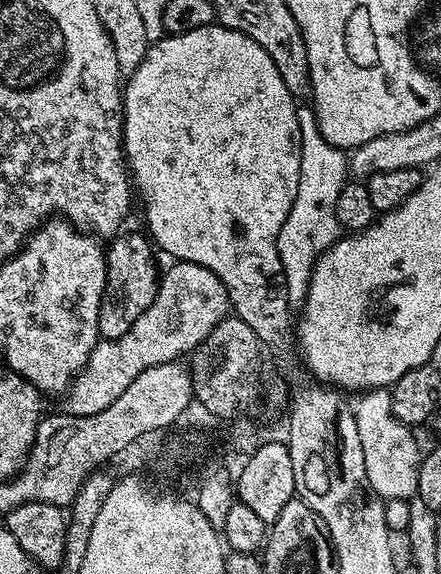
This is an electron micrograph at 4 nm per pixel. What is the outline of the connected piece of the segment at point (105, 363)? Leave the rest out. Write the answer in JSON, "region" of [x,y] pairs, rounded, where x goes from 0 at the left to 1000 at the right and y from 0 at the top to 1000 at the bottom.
{"region":[[[438,458],[388,460],[381,474],[358,486],[358,505],[340,538],[304,559],[304,566],[277,587],[229,591],[211,608],[200,634],[181,645],[163,672],[143,690],[143,714],[159,723],[211,723],[231,720],[304,666],[304,657],[367,636],[406,627],[442,611],[444,603],[478,580],[494,559],[522,547],[517,505],[503,490],[458,462]]]}

